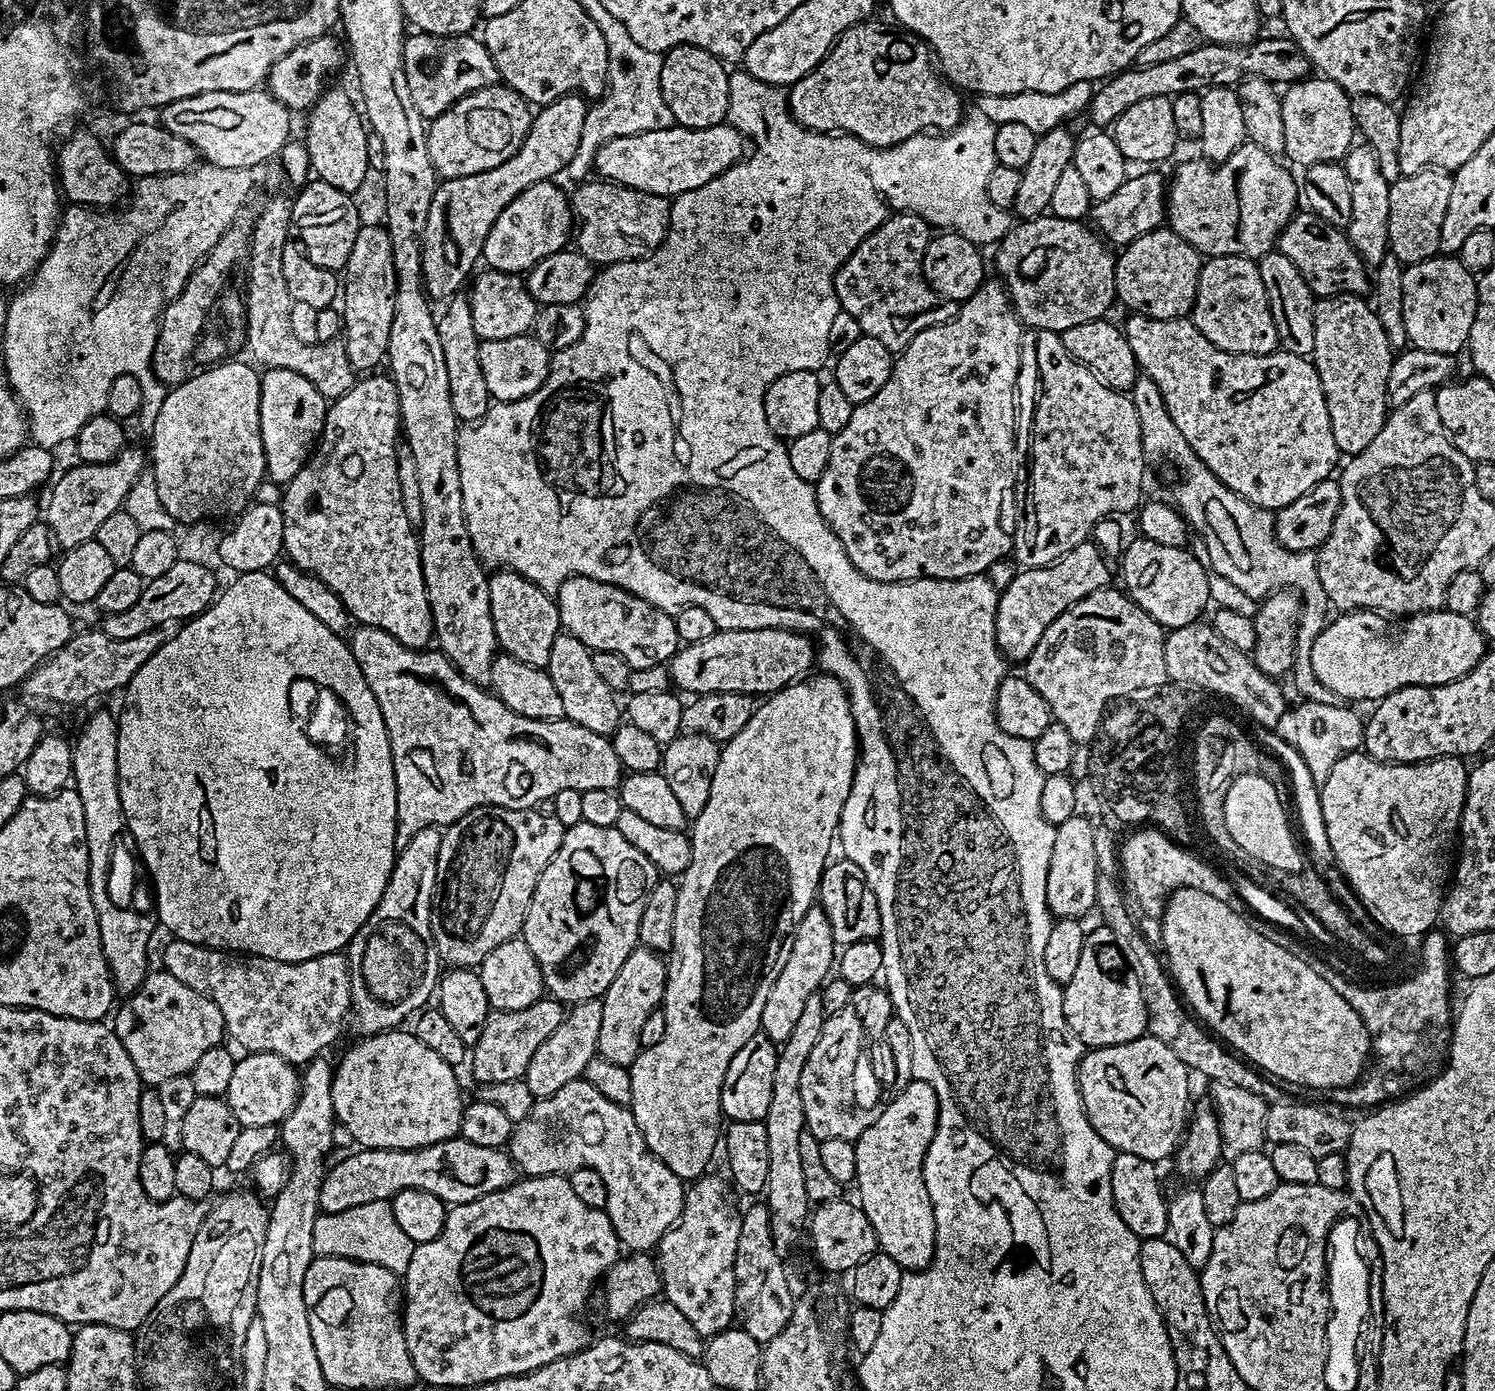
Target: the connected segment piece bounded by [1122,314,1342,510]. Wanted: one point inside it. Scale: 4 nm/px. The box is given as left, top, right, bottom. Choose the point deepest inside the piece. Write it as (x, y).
(1259, 423)

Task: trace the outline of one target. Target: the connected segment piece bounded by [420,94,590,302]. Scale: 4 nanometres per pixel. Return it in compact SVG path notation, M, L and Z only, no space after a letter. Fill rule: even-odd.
M579 94L563 96L554 102L543 105L533 115L532 125L528 127L526 138L518 146L518 150L502 166L494 166L494 170L486 170L482 174L469 176L454 176L437 183L436 193L430 202L430 214L426 214L426 230L420 239L422 250L422 274L424 275L424 290L429 301L444 300L452 296L473 275L472 267L476 260L481 259L484 243L502 210L522 194L530 186L543 180L552 180L565 167L571 165L574 154L578 154L578 142L582 142L582 122L589 110L589 103Z

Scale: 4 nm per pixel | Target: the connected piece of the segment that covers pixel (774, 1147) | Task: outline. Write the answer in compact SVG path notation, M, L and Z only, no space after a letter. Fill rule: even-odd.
M820 992L810 994L802 1015L798 1022L794 1022L794 1030L790 1030L790 1038L779 1045L774 1068L774 1095L770 1098L770 1110L762 1121L766 1126L766 1142L770 1149L770 1174L766 1189L770 1234L774 1238L774 1250L781 1258L787 1257L787 1252L795 1246L800 1223L803 1220L805 1223L810 1214L806 1182L802 1182L802 1157L798 1151L798 1138L802 1138L806 1131L806 1110L802 1106L802 1069L814 1046L818 1046L818 1038L822 1038L825 1019L823 995Z

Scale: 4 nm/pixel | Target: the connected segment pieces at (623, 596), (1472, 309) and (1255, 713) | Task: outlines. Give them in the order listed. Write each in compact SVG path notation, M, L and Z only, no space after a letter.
M571 576L562 582L554 599L560 607L561 629L567 635L578 638L578 642L585 644L592 652L610 650L610 654L626 658L633 670L667 665L681 647L676 621L669 613L616 584L589 576Z
M1437 254L1420 264L1407 265L1402 276L1402 306L1408 344L1422 350L1459 353L1474 326L1477 299L1477 277L1451 255Z
M1197 622L1171 629L1164 637L1166 670L1173 685L1189 689L1205 688L1233 700L1244 712L1249 712L1260 726L1276 726L1286 711L1284 692L1277 681L1258 667L1251 655L1226 642L1213 630L1211 623Z

